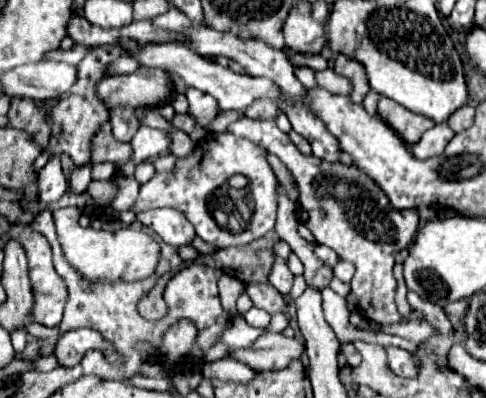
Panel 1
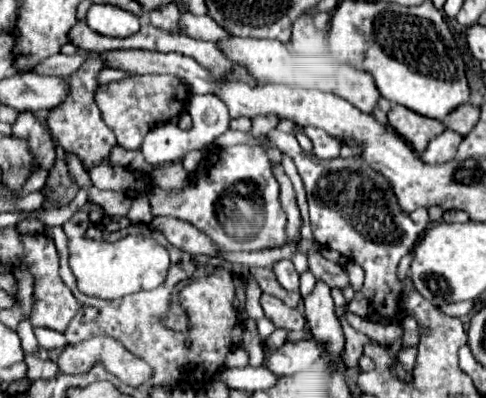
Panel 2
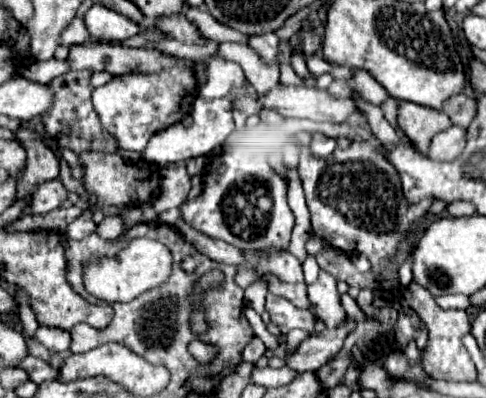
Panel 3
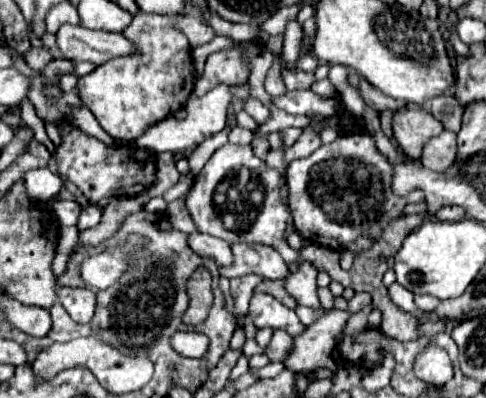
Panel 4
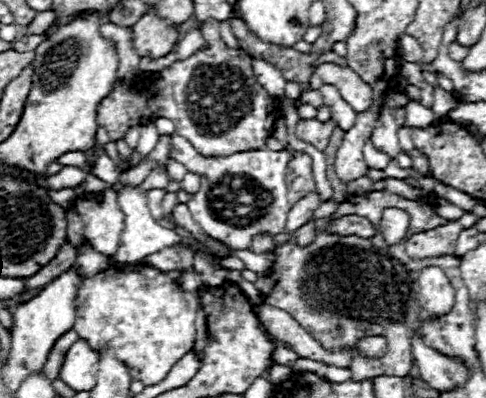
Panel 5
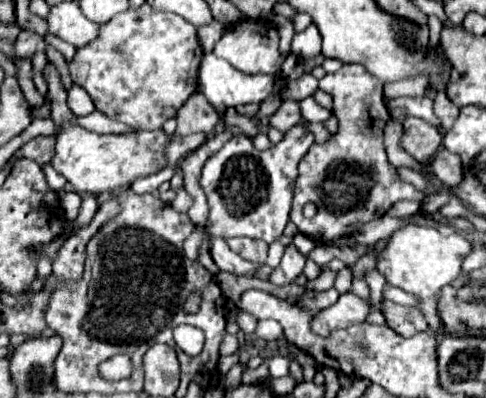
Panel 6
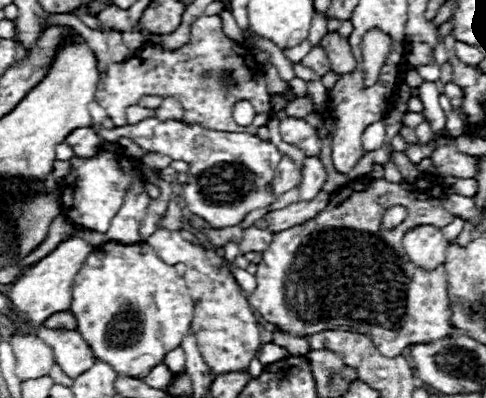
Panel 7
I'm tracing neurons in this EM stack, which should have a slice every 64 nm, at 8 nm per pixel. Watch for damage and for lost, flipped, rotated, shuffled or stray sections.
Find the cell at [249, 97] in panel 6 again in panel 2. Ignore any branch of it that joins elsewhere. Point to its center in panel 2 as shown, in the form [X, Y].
[211, 117]

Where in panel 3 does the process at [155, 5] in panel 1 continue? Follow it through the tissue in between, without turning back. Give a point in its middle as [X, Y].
[182, 28]

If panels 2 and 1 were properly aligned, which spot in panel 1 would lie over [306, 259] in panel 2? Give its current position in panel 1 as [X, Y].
[297, 254]

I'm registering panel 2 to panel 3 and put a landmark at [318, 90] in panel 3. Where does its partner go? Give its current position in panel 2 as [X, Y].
[316, 93]

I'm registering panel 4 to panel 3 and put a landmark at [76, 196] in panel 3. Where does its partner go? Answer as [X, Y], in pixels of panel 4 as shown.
[64, 184]

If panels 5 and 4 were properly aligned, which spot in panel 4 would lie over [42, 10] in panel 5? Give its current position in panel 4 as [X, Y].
[459, 27]

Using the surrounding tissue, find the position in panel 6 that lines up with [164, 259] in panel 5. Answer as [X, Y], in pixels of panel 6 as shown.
[196, 105]

